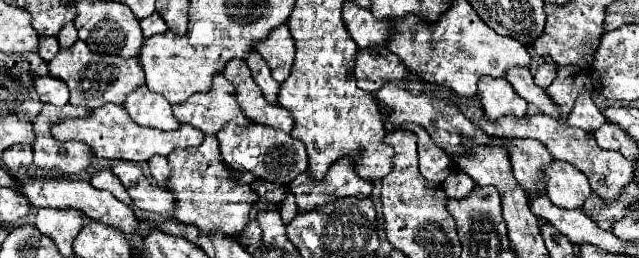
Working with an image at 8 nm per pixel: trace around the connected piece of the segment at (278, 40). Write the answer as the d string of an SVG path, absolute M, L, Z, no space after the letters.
M285 23L275 27L271 31L271 35L267 39L263 39L263 43L257 43L253 49L259 51L261 57L269 63L273 79L277 83L283 83L289 77L291 63L295 57L295 45L293 45L289 27Z

